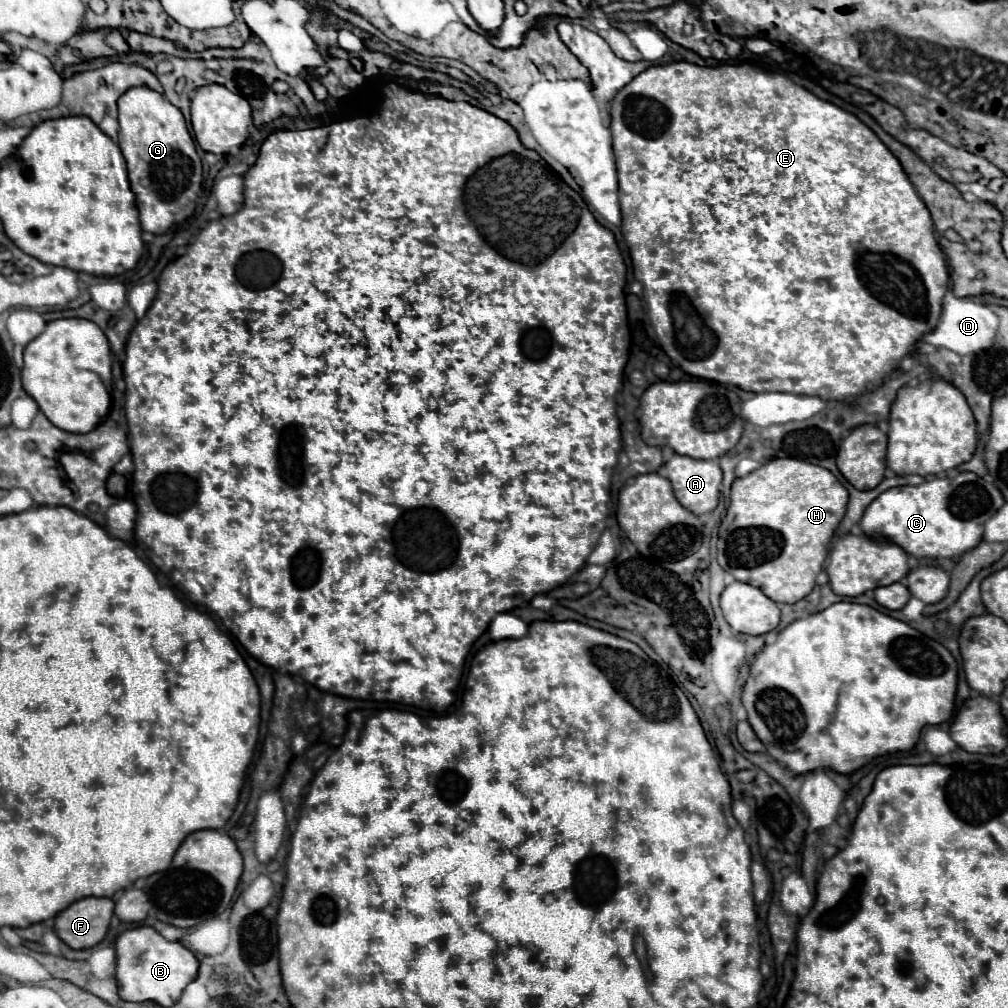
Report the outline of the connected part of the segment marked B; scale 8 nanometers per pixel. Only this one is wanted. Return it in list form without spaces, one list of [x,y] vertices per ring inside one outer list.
[[[149,925],[133,927],[121,933],[115,941],[117,971],[115,979],[119,985],[119,997],[125,1001],[153,1001],[163,1007],[171,1007],[179,1001],[183,989],[197,977],[199,961],[179,941],[167,941]]]

